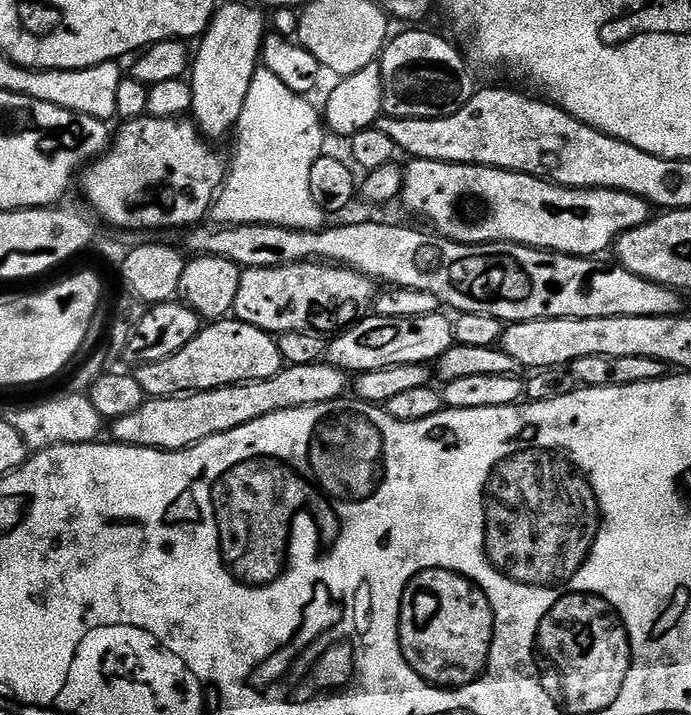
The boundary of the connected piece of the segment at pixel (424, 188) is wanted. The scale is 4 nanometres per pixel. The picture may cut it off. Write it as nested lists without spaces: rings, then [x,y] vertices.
[[[412,160],[409,165],[404,168],[402,204],[405,204],[414,215],[429,220],[433,224],[431,227],[439,235],[452,240],[455,244],[524,244],[528,248],[562,252],[565,256],[596,258],[604,254],[600,252],[606,251],[607,248],[609,251],[615,245],[618,236],[648,223],[654,216],[653,205],[647,204],[642,197],[626,194],[622,190],[614,190],[613,188],[564,188],[560,184],[549,184],[547,180],[539,180],[536,176],[528,176],[525,172],[507,172],[501,168],[483,168],[481,164],[447,164],[437,160]]]

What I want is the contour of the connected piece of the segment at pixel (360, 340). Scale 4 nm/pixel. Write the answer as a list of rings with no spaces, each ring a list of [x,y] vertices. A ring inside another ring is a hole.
[[[440,312],[418,318],[382,318],[368,314],[328,340],[326,360],[349,374],[382,370],[399,364],[431,365],[453,346],[452,326],[453,321],[447,320]]]

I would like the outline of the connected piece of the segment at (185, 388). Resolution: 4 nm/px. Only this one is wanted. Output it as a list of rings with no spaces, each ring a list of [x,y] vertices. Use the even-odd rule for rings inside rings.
[[[225,318],[201,327],[198,335],[186,342],[178,354],[139,365],[134,375],[145,397],[161,400],[167,396],[186,396],[231,384],[246,384],[249,380],[265,380],[283,367],[273,333],[263,332],[235,318]]]

